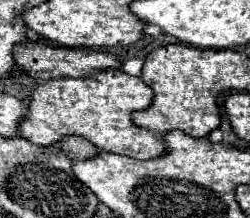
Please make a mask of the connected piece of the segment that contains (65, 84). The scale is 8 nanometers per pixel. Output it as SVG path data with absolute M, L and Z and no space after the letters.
M98 71L98 75L80 79L52 79L34 89L30 113L20 125L20 135L42 147L50 147L68 135L78 135L94 143L100 151L134 159L154 159L166 153L162 135L140 129L132 121L132 113L148 109L152 99L154 91L142 79L122 71Z

